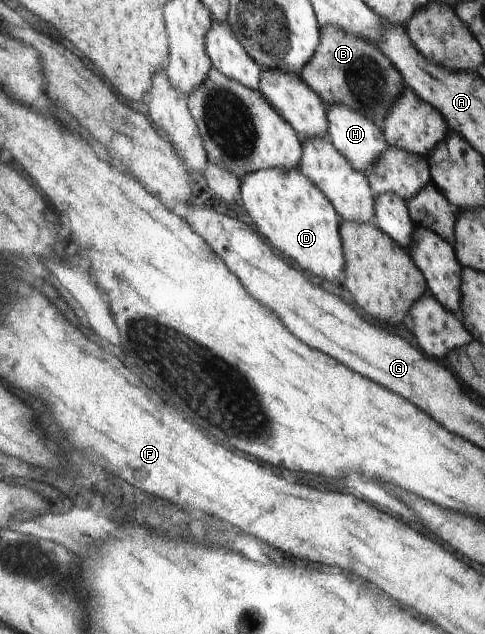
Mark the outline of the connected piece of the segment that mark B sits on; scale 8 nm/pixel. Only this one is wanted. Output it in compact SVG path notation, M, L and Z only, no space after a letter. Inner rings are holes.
M333 25L321 31L319 46L299 75L325 104L346 104L365 113L382 130L385 115L407 86L400 71L384 55L379 45Z

